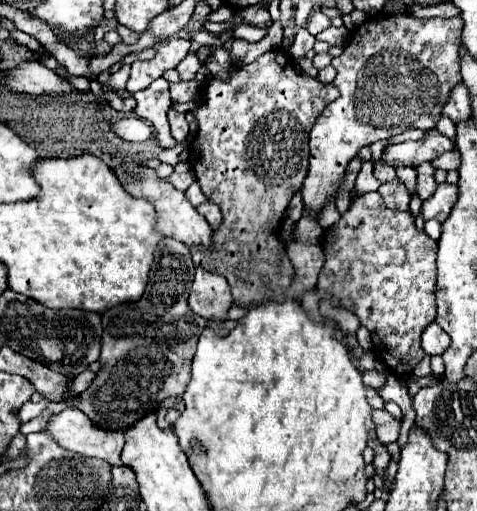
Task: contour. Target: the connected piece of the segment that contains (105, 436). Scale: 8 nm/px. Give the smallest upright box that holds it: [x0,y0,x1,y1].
[43,408,123,464]

